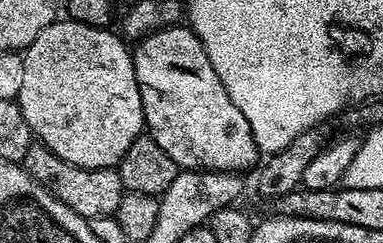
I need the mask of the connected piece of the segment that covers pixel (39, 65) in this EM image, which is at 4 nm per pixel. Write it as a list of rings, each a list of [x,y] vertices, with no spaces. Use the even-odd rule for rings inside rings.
[[[57,19],[52,25],[45,27],[45,31],[41,31],[41,35],[37,35],[37,39],[33,39],[31,46],[23,53],[25,79],[21,83],[21,91],[17,100],[25,115],[25,123],[29,123],[32,134],[47,148],[53,150],[58,157],[82,169],[110,169],[118,166],[120,159],[125,155],[125,151],[129,151],[129,143],[138,139],[145,129],[143,108],[141,107],[141,91],[135,74],[135,58],[128,42],[118,32],[115,32],[116,34],[111,32],[110,28],[98,29],[70,19]]]

